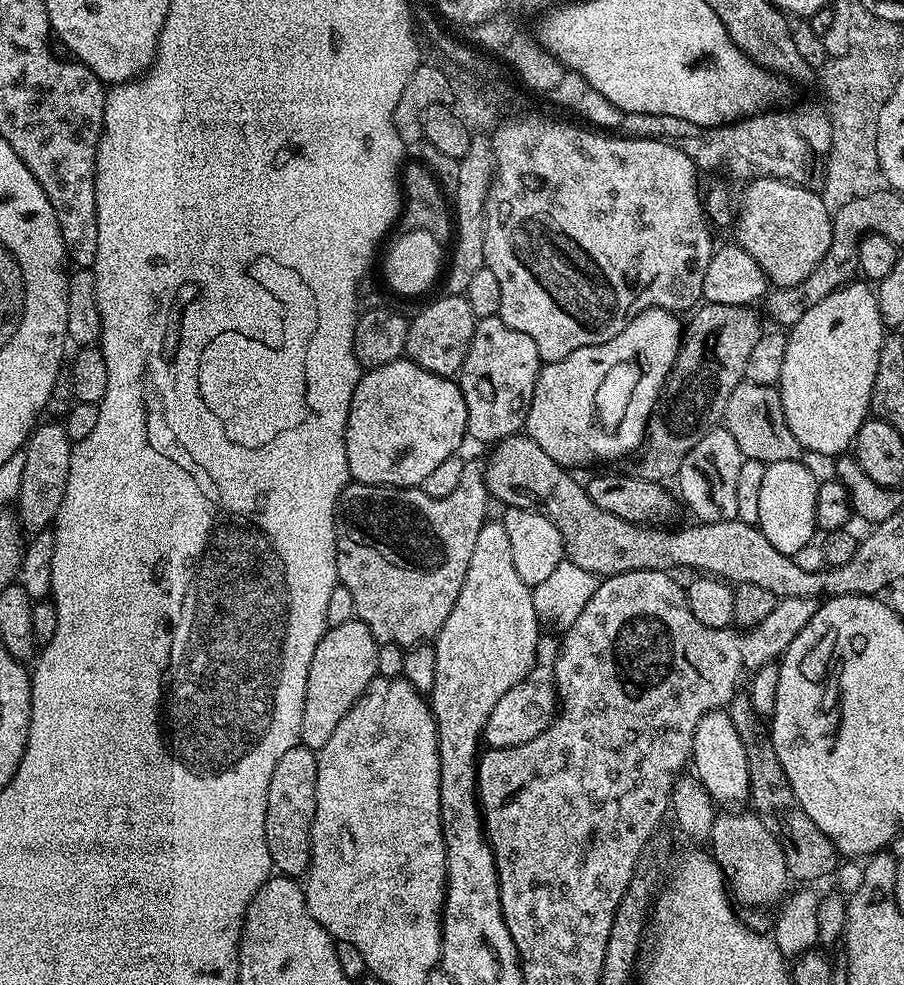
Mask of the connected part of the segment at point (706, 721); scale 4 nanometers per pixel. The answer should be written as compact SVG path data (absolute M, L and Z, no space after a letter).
M727 711L707 712L699 722L692 740L691 763L696 764L694 775L715 803L720 806L740 806L749 799L752 779L746 762L744 739L738 734L731 715Z

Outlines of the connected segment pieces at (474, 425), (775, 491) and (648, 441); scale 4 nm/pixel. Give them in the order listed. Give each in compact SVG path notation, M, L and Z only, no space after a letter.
M498 314L479 317L470 342L470 350L458 373L458 383L466 398L468 436L471 439L481 440L482 443L488 444L487 446L492 446L508 436L517 435L523 429L528 417L530 402L534 398L534 386L538 382L541 367L538 346L534 346L534 341L527 334L506 326L506 322L502 322Z
M787 460L767 465L766 475L762 477L762 490L758 494L758 518L760 519L758 527L762 534L766 534L766 542L770 542L774 550L795 558L798 550L802 550L802 546L813 543L815 536L812 535L817 535L818 532L814 514L817 483L818 476L815 476L800 460Z
M709 303L695 309L696 317L689 324L687 321L683 329L680 353L674 362L672 372L668 375L666 387L660 394L656 411L648 420L648 435L635 457L635 460L637 459L636 468L634 468L635 475L655 484L668 482L671 476L673 479L679 473L686 454L690 454L690 450L698 446L700 439L710 429L717 427L723 421L726 402L730 394L734 394L734 386L738 386L744 379L746 361L754 351L754 342L758 342L762 331L761 313L759 311L756 313L756 310L752 306L722 306Z

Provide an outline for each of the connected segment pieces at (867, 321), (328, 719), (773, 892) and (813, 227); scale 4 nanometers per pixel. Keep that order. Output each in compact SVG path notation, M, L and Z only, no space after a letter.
M860 283L847 284L844 288L839 288L834 294L822 298L822 302L818 302L818 306L806 310L806 314L802 314L802 318L798 318L798 322L791 325L790 331L787 333L786 359L782 364L782 374L780 375L778 387L782 398L782 410L786 414L786 426L790 426L790 434L794 434L794 438L798 438L800 447L805 453L817 452L820 456L830 456L830 458L836 458L847 453L856 443L858 430L870 416L874 374L878 374L878 353L882 350L886 329L884 319L878 310L878 298L875 291L871 287L867 288L866 285Z
M358 618L350 622L342 622L342 626L328 628L324 637L318 642L318 650L314 650L314 658L310 658L310 674L306 678L306 702L302 710L302 730L300 731L300 743L306 748L319 750L330 742L330 734L334 734L338 722L354 706L354 702L370 686L372 679L378 675L378 642L374 634L370 634L368 627Z
M724 810L717 815L710 839L710 855L724 871L731 895L739 903L741 900L756 908L763 904L779 905L785 899L789 891L788 884L790 885L788 863L782 846L776 841L774 834L766 830L762 818L755 811L740 811L744 810Z
M758 177L747 181L744 188L744 197L738 200L738 215L734 220L736 228L735 243L739 244L758 266L768 276L769 285L777 288L789 288L798 286L802 278L826 258L826 250L830 250L832 238L832 217L833 213L823 205L823 198L819 191L811 192L810 187L801 186L799 183L792 183L789 180L775 180L774 178Z

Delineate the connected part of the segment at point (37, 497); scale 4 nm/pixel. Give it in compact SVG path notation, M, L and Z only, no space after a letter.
M54 420L45 422L33 429L22 452L23 470L19 474L17 504L14 508L21 529L28 534L45 531L55 521L69 476L72 441L61 423Z

